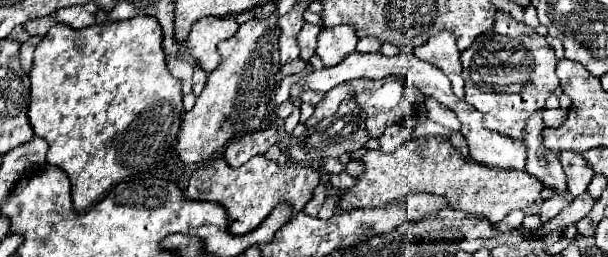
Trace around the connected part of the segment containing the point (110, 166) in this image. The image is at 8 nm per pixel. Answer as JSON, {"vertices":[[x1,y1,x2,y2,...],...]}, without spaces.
{"vertices":[[135,16,131,20,123,20,123,22,107,22,107,24,97,24,97,26,89,26,83,30,73,30,73,28,65,28,63,24,55,24,47,36,39,42,37,50,35,50,35,60,33,60,33,68,29,72,31,76,31,102,29,102,29,124,35,132,35,136,41,136,43,140,47,140,49,144,49,152,47,152,47,162,53,166,59,166,61,170,67,172,69,180,71,180,71,198,73,198,73,206,75,210,83,212,87,210,93,202,99,200,99,196,113,184,119,184,125,178,133,178,133,176,145,176,145,178,165,178,175,182,181,190,187,188,189,182,189,172,191,170,181,170,181,164,175,160,175,140,179,134,179,126,181,126,181,118,183,118,183,94,181,94,181,80,173,78,171,72,167,70,167,60,165,60,165,52,163,52,163,32,161,26,157,24,157,20,149,18,149,16]]}

